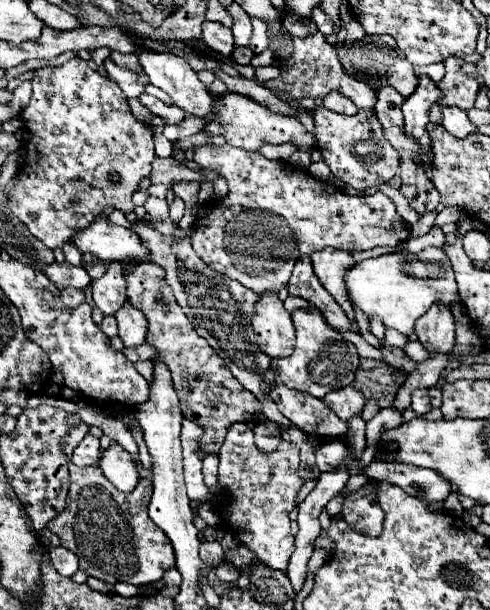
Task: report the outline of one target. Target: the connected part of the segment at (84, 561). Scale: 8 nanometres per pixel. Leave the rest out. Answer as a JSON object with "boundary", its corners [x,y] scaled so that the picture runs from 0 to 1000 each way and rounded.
{"boundary":[[[141,761],[145,797],[137,826],[96,866],[120,879],[124,895],[161,915],[161,931],[178,944],[202,948],[222,957],[259,954],[276,961],[329,951],[333,938],[357,928],[357,908],[337,872],[308,859],[300,826],[308,816],[308,790],[284,787],[267,810],[239,807],[231,793],[206,777],[198,764],[161,767]]]}

